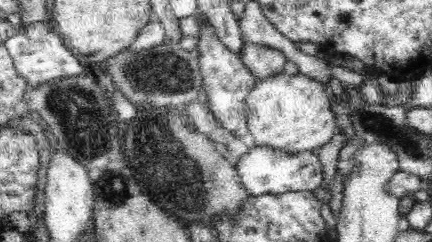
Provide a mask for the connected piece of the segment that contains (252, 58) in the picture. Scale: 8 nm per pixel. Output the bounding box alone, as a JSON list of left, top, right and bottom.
[239,43,288,79]

